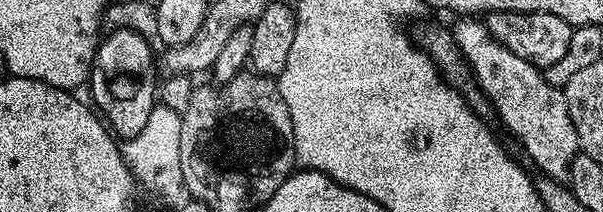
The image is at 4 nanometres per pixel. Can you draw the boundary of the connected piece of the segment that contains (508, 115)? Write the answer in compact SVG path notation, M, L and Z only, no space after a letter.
M460 18L457 24L451 25L452 37L464 55L464 61L475 76L477 87L484 92L489 103L494 106L495 115L500 115L502 123L508 127L508 132L524 147L524 152L541 168L545 177L552 177L557 181L568 180L568 169L572 166L572 159L580 152L578 134L574 130L574 122L570 122L570 110L566 110L566 98L561 89L553 86L544 77L541 69L535 68L526 58L518 58L518 54L510 54L506 46L502 46L488 33L487 23L476 18Z

